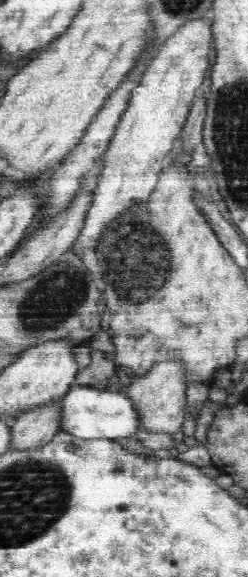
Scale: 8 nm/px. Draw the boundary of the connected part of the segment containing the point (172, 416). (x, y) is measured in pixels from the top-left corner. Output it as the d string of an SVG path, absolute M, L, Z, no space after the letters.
M166 360L151 368L146 375L138 377L127 387L127 394L137 405L141 417L140 429L148 433L178 433L187 415L186 401L186 364L182 360Z

